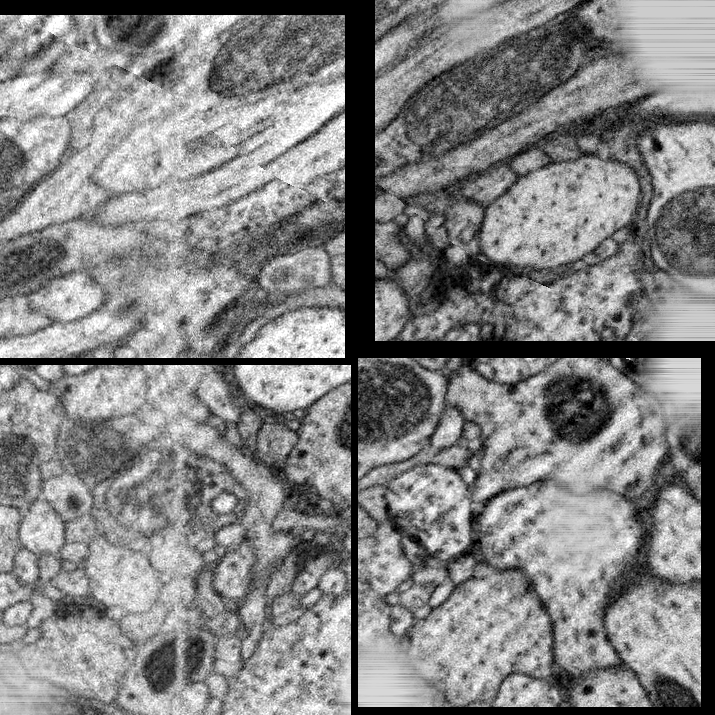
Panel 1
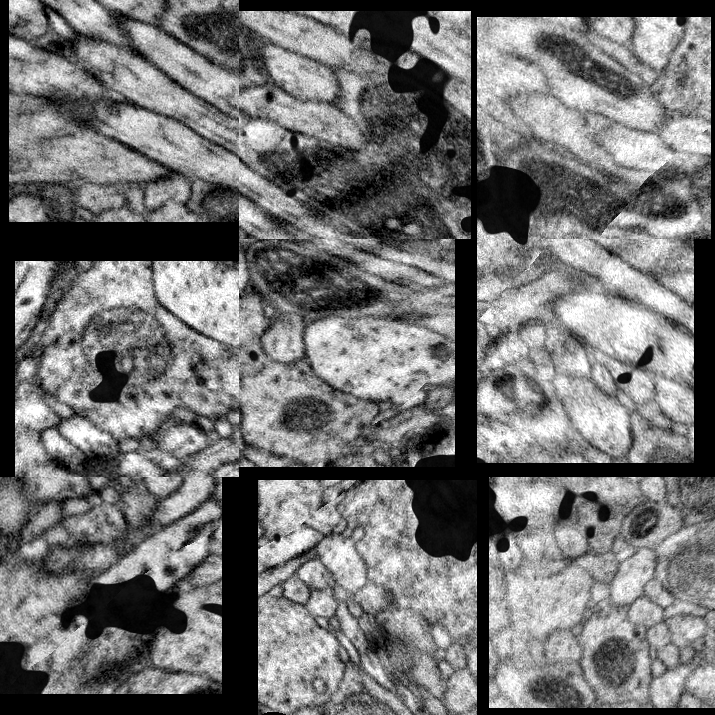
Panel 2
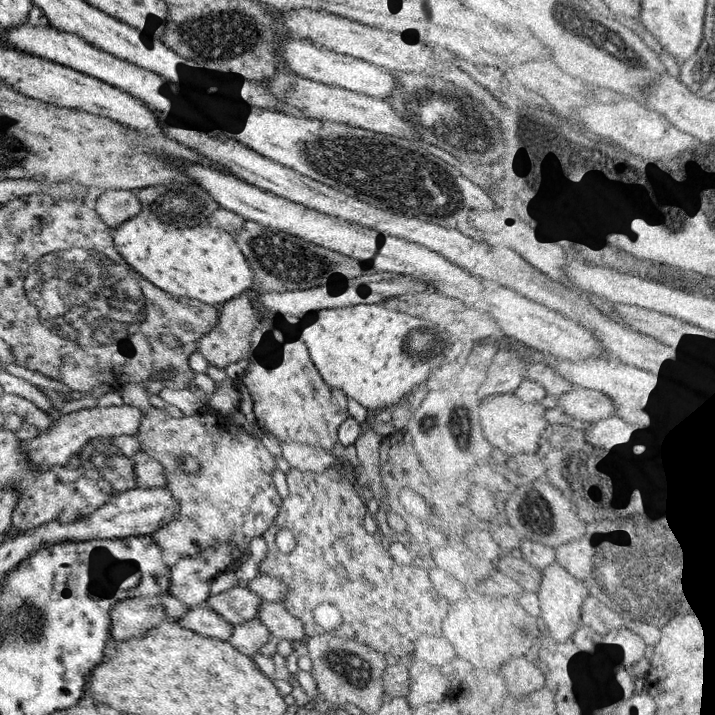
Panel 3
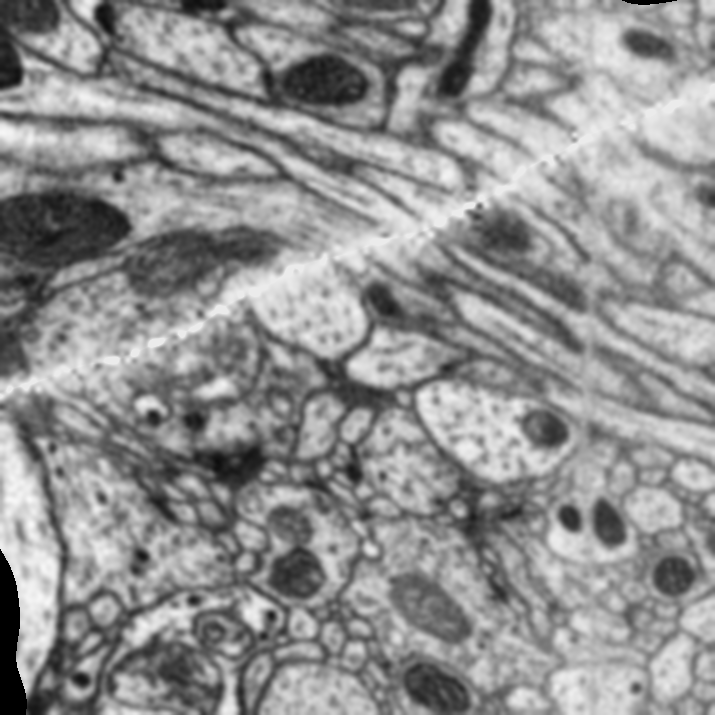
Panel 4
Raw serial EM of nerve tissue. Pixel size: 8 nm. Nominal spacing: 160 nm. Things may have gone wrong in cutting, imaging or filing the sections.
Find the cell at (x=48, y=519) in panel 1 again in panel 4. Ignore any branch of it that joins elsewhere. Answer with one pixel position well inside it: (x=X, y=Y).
(x=674, y=668)

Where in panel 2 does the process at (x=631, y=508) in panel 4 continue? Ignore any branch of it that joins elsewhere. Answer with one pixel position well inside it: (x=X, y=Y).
(x=603, y=421)

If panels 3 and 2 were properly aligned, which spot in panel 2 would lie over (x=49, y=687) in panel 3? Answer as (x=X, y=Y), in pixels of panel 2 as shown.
(x=124, y=676)

